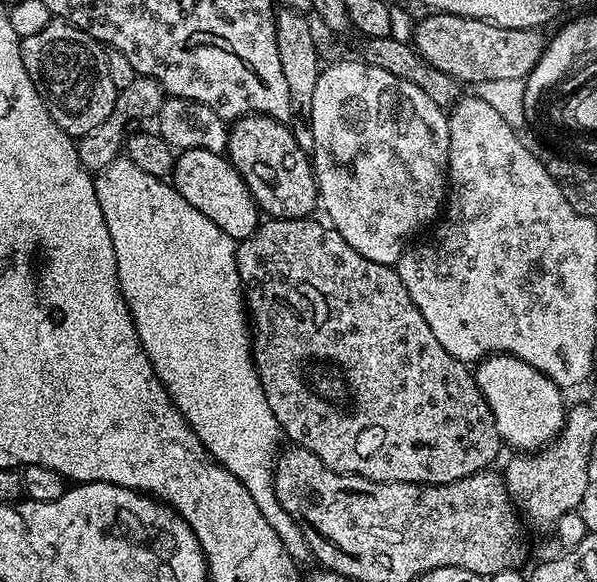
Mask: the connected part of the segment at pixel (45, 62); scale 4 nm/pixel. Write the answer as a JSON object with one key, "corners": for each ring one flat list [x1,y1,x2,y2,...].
{"corners":[[53,19,43,31,21,38,21,54,23,67,27,67,31,83,35,83,39,95,47,103,51,119,55,119,55,123,59,123,59,127,63,127,63,131,67,131,70,137,80,139,87,131,95,131,95,127,99,127,99,123,111,115,119,91,111,79,106,50,91,35,70,25,68,21]]}

